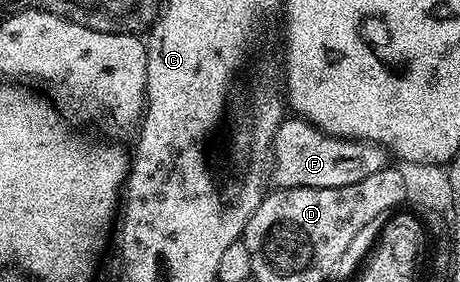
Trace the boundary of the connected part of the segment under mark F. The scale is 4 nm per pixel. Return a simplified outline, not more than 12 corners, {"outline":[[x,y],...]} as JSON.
{"outline":[[303,116],[276,133],[276,189],[350,187],[389,168],[373,141]]}

